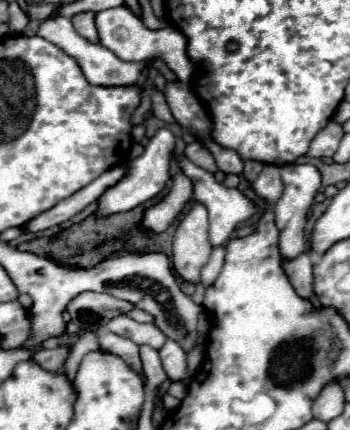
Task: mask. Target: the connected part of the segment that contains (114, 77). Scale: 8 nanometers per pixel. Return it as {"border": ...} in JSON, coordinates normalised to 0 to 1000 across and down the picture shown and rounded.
{"border":[[[151,42],[151,47],[134,47],[111,60],[111,74],[106,74],[117,88],[151,98],[163,112],[174,112],[186,126],[197,126],[203,135],[220,140],[220,149],[231,153],[243,181],[254,195],[266,200],[386,200],[391,195],[391,181],[397,181],[397,167],[403,167],[403,149],[380,149],[380,144],[351,144],[346,135],[334,135],[317,116],[306,116],[300,107],[277,102],[277,98],[249,98],[249,88],[237,88],[231,79],[220,79],[214,60],[203,47],[191,42]]]}

